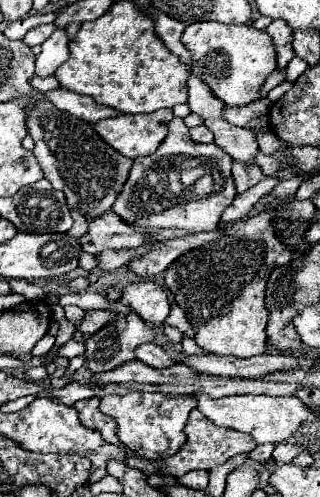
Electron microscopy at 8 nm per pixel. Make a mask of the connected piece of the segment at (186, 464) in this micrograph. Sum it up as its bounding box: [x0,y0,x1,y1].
[158,409,256,477]

